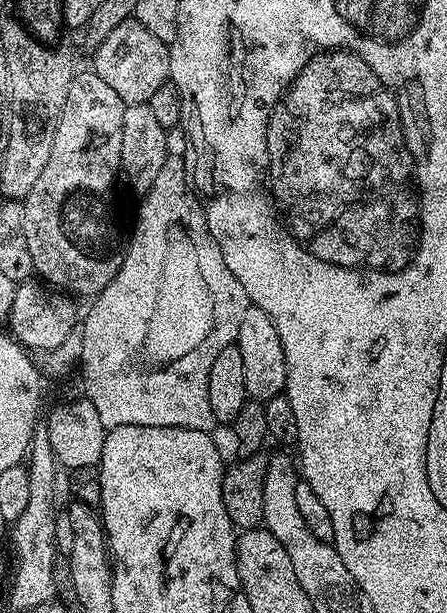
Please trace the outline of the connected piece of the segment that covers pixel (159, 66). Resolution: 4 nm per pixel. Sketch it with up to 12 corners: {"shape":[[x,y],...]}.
{"shape":[[139,20],[120,22],[92,70],[123,104],[170,80],[170,50]]}

